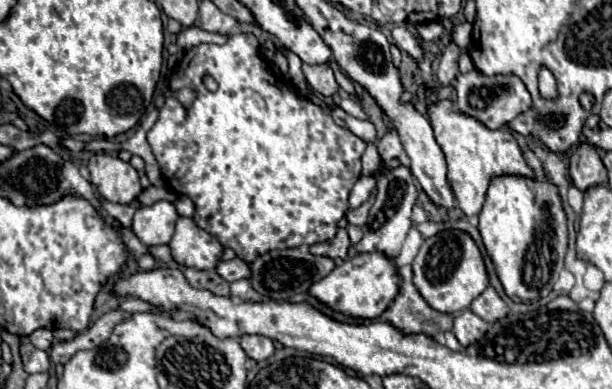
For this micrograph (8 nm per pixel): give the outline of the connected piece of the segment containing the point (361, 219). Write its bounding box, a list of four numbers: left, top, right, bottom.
[346,190,376,226]

